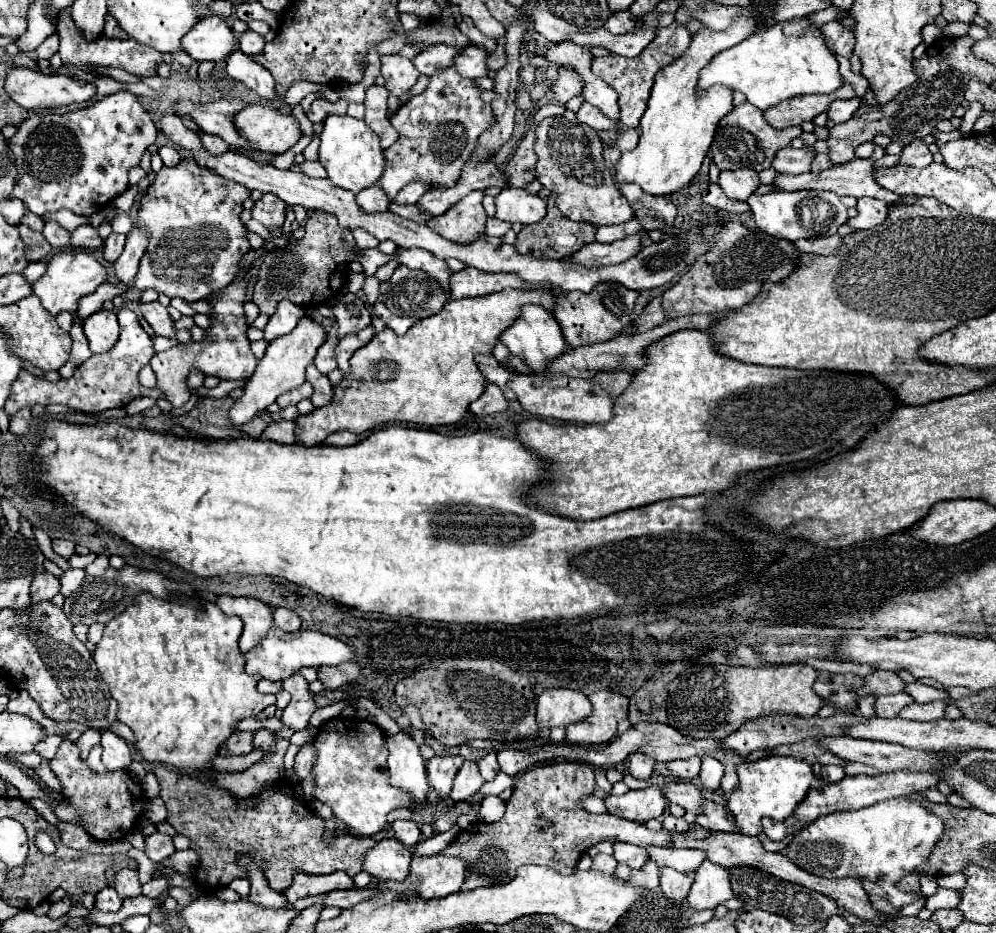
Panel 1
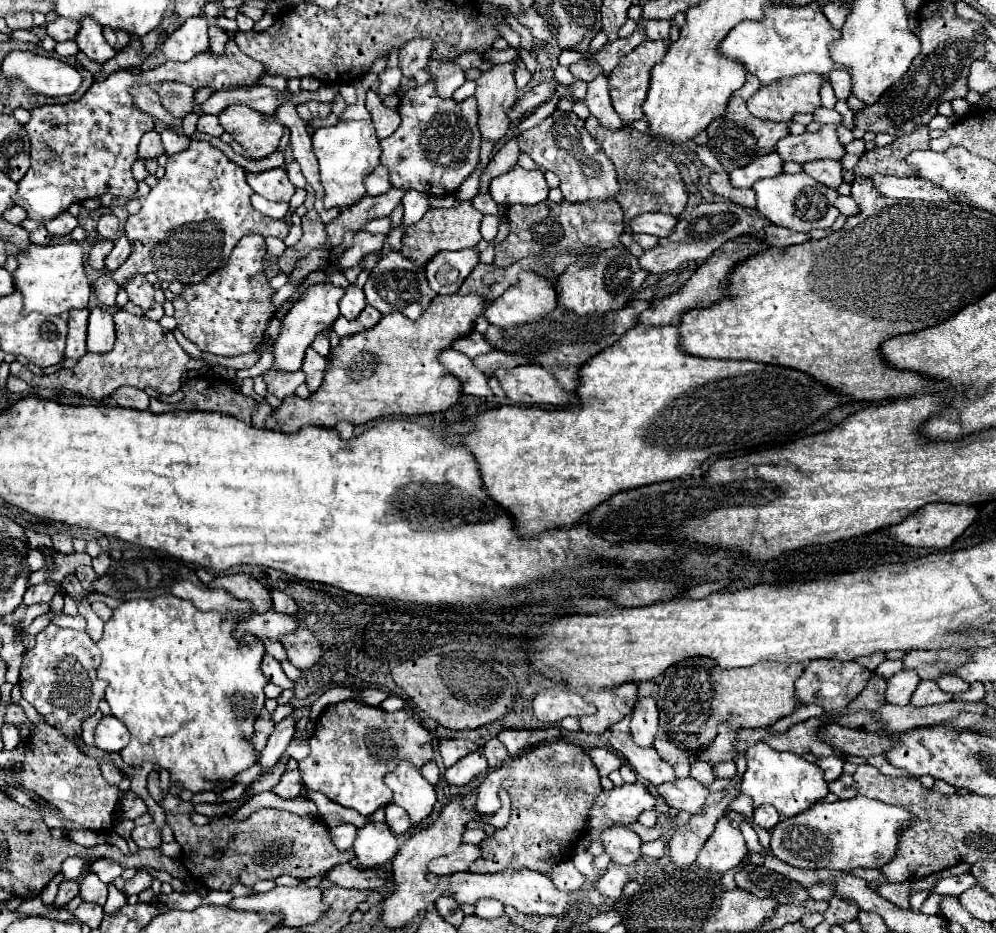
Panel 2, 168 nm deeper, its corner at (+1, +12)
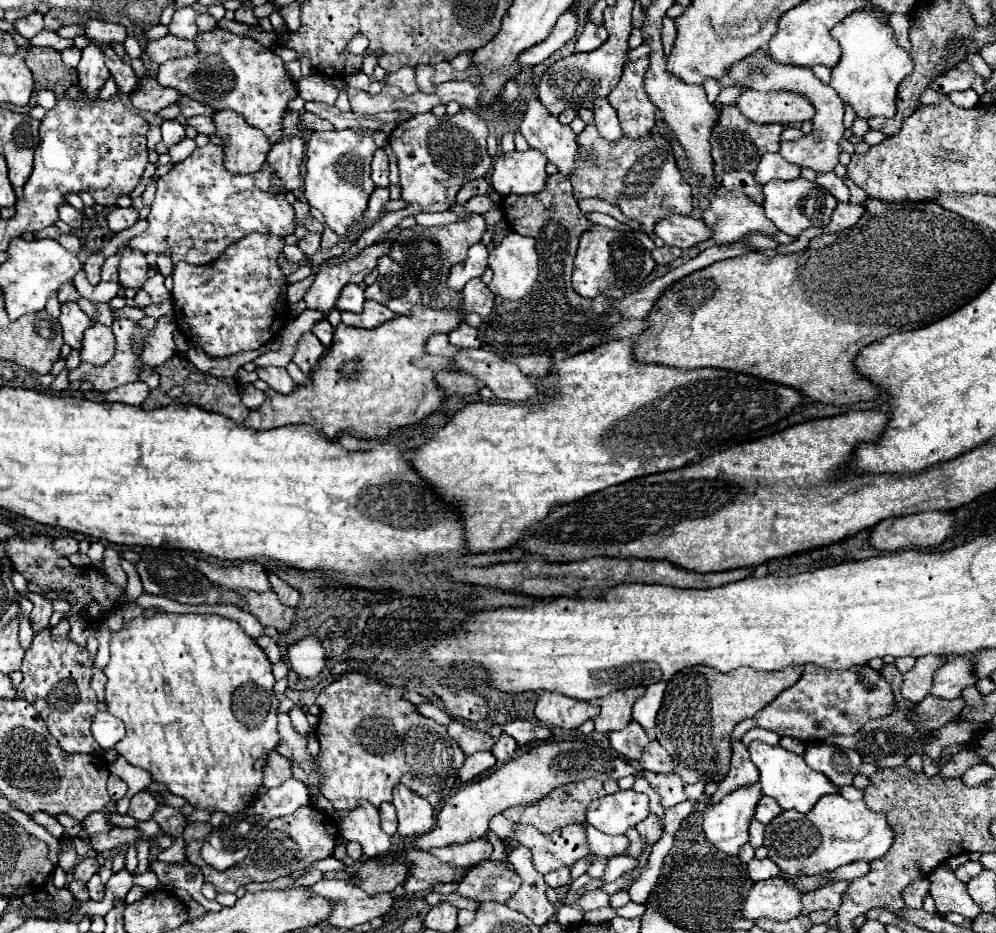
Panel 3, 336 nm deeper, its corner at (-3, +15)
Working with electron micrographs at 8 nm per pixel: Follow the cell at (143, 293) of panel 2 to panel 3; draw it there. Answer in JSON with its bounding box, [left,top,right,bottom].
[118,246,148,290]

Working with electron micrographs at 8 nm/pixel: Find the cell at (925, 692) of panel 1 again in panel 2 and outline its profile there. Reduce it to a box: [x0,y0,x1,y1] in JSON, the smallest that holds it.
[936,675,970,693]

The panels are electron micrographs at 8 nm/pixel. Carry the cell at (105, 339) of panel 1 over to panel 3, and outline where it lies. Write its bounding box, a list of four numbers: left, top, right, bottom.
[82,320,116,364]

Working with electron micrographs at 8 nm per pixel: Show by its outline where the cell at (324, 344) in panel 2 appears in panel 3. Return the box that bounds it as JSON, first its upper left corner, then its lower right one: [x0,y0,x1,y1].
[312,320,334,348]

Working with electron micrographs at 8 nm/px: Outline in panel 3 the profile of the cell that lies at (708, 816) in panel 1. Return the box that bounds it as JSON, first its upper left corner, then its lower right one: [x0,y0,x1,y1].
[644,772,686,808]

